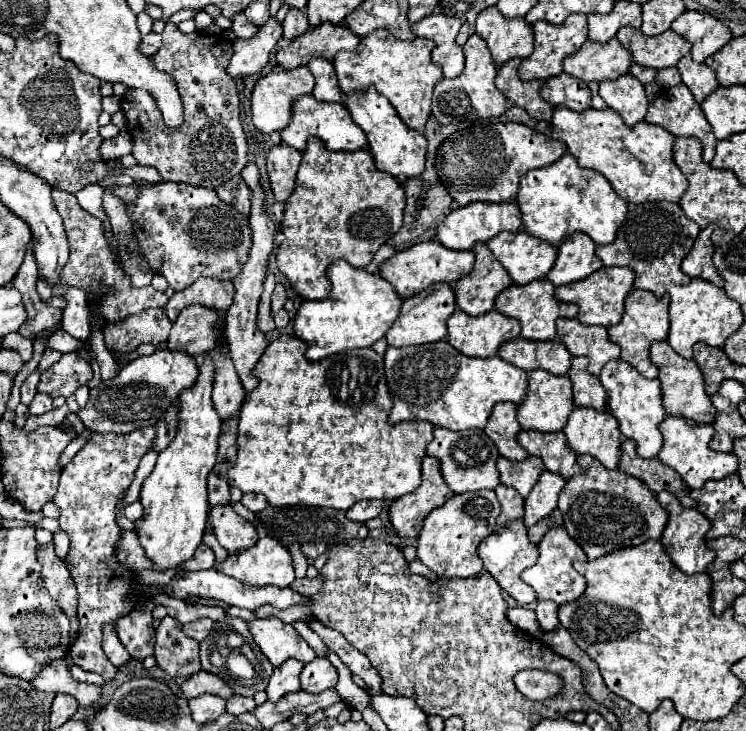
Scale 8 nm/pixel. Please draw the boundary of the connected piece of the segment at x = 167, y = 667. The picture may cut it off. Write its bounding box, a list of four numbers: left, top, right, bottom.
[155,617,201,677]

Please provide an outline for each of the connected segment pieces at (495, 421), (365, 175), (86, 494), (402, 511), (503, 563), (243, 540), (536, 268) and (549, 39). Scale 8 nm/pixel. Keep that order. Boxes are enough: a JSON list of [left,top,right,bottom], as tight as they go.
[[485,403,529,461],[277,137,405,299],[53,427,155,681],[389,455,455,537],[479,519,539,605],[209,505,259,551],[487,231,557,285],[519,15,587,81]]

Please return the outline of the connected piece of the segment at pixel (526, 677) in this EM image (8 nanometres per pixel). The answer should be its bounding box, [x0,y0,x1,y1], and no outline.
[515,671,563,701]

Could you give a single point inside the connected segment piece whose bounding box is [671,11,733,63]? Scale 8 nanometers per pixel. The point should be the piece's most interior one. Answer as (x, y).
(707, 35)

